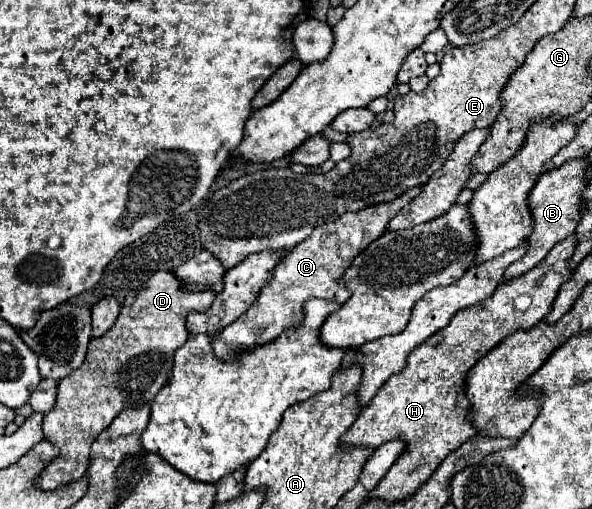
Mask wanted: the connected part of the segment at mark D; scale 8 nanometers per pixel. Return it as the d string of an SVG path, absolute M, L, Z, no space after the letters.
M172 271L154 273L152 279L146 283L146 287L136 289L134 293L126 295L126 301L122 303L122 309L120 309L116 323L108 329L106 335L94 337L90 341L82 367L76 369L74 373L70 373L66 379L58 381L56 403L54 403L52 411L44 413L42 429L44 429L44 437L50 439L52 445L56 445L60 449L60 453L36 477L36 481L34 481L36 487L56 489L62 483L78 481L86 475L90 445L114 421L114 417L118 417L124 409L142 407L146 403L152 403L156 393L164 387L166 379L170 377L174 351L188 339L186 315L190 311L206 311L212 305L214 295L216 295L214 291L188 291L188 289L184 289L182 283L172 275Z

